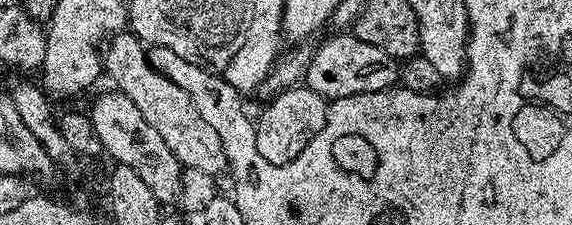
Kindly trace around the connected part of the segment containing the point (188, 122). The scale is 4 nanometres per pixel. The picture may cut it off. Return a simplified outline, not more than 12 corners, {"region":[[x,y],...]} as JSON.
{"region":[[114,36],[106,78],[141,109],[184,168],[228,170],[221,137],[189,93]]}

